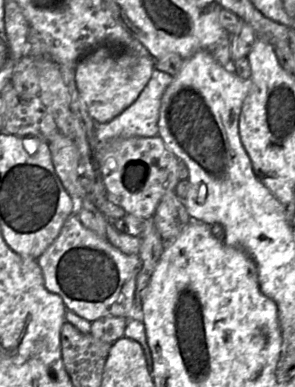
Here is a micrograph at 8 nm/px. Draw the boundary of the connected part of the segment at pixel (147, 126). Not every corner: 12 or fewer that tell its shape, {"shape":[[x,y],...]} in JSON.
{"shape":[[154,67],[147,85],[98,143],[157,136],[171,75]]}

